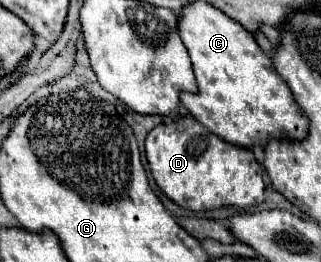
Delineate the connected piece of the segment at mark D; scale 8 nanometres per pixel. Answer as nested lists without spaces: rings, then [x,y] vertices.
[[[192,116],[174,118],[168,124],[160,124],[146,136],[146,158],[150,172],[158,184],[158,188],[178,206],[200,212],[200,210],[214,210],[220,206],[236,206],[236,208],[250,208],[254,204],[264,202],[264,168],[256,162],[252,150],[228,144],[212,134],[206,126],[202,126]]]

